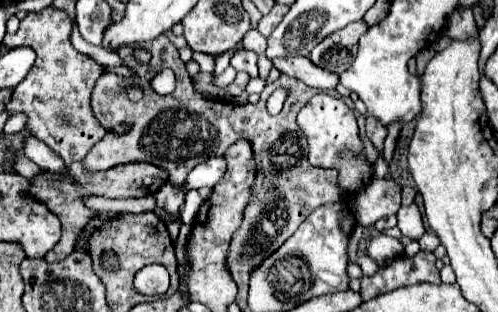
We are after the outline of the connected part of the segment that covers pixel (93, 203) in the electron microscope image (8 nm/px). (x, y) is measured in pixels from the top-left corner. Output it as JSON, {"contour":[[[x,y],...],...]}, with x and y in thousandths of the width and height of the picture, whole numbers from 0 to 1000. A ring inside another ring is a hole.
{"contour":[[[297,622],[289,635],[205,635],[205,628],[173,628],[169,635],[169,660],[177,673],[197,679],[201,692],[213,692],[213,686],[225,686],[225,679],[293,679],[293,673],[305,679],[309,673],[309,679],[317,679],[317,692],[329,712],[361,705],[361,692],[341,699],[333,679],[325,679],[321,667],[313,667],[313,647],[309,647],[309,628],[305,622]]]}

